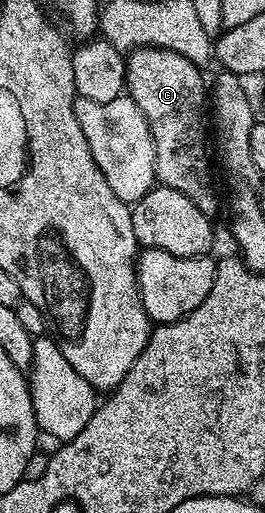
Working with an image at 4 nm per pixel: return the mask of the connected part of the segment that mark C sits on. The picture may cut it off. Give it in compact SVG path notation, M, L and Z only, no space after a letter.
M146 47L144 49L135 49L128 54L125 63L125 88L127 95L134 103L137 104L139 109L143 111L151 133L155 139L155 171L157 172L157 181L160 184L171 187L175 191L179 191L183 195L187 195L187 199L191 199L191 203L195 203L195 207L199 207L199 211L203 211L210 219L216 218L217 213L217 189L213 186L213 169L209 166L209 153L211 157L211 141L205 138L205 121L207 125L207 77L205 77L202 70L195 63L191 63L191 59L187 59L183 55L179 55L170 49L155 49Z

